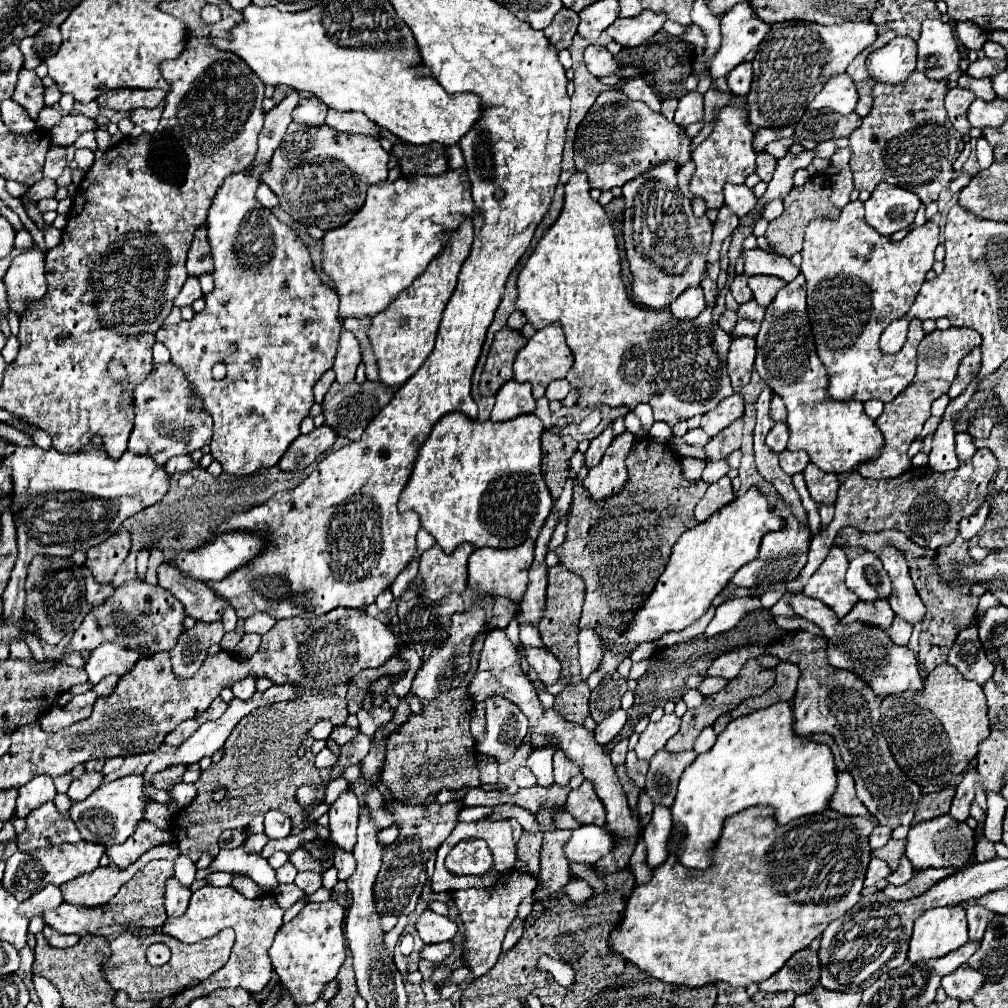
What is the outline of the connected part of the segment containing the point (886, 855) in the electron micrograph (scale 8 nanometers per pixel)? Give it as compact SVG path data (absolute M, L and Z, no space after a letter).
M891 838L883 848L873 850L873 856L885 860L889 864L889 868L895 870L897 864L899 864L899 858L903 856L903 852L905 852L905 840L893 840Z

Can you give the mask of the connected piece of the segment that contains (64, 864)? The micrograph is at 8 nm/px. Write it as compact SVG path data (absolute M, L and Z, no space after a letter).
M77 842L77 844L59 844L53 848L41 848L35 852L15 852L7 858L7 868L3 876L3 886L13 892L17 898L25 900L27 896L35 894L37 890L45 888L47 884L63 884L83 872L93 872L99 866L99 858L103 856L101 844L91 842Z

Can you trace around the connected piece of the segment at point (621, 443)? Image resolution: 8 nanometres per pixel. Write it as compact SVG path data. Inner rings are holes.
M623 432L615 436L611 446L603 454L603 460L597 466L589 468L583 484L589 490L591 498L605 500L623 488L623 484L627 482L625 456L631 450L633 440L635 438L631 432Z

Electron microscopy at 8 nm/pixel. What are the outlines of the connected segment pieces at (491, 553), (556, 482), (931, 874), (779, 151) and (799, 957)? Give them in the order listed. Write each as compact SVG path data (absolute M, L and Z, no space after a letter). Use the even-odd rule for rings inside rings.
M533 540L521 544L519 548L511 550L497 550L497 548L479 548L469 556L467 564L467 588L477 590L479 598L495 598L505 596L517 604L521 604L525 590L527 590L527 570L533 560Z
M545 430L541 436L541 446L543 446L543 462L541 462L543 478L549 486L553 500L557 500L567 482L569 460L571 454L577 450L577 440L573 440L571 436L553 434Z
M927 868L927 870L919 870L913 874L913 878L903 884L903 886L887 886L883 892L891 898L891 900L909 900L915 896L921 896L923 892L927 892L931 886L935 886L939 880L959 872L963 868Z
M783 138L783 140L777 140L777 142L771 142L771 144L767 144L767 152L771 152L775 158L781 158L781 156L785 156L787 154L787 150L789 150L789 146L793 144L793 140L791 138Z
M803 948L797 954L793 954L779 972L763 980L759 988L765 992L791 990L795 994L805 994L819 982L819 968L819 952Z

